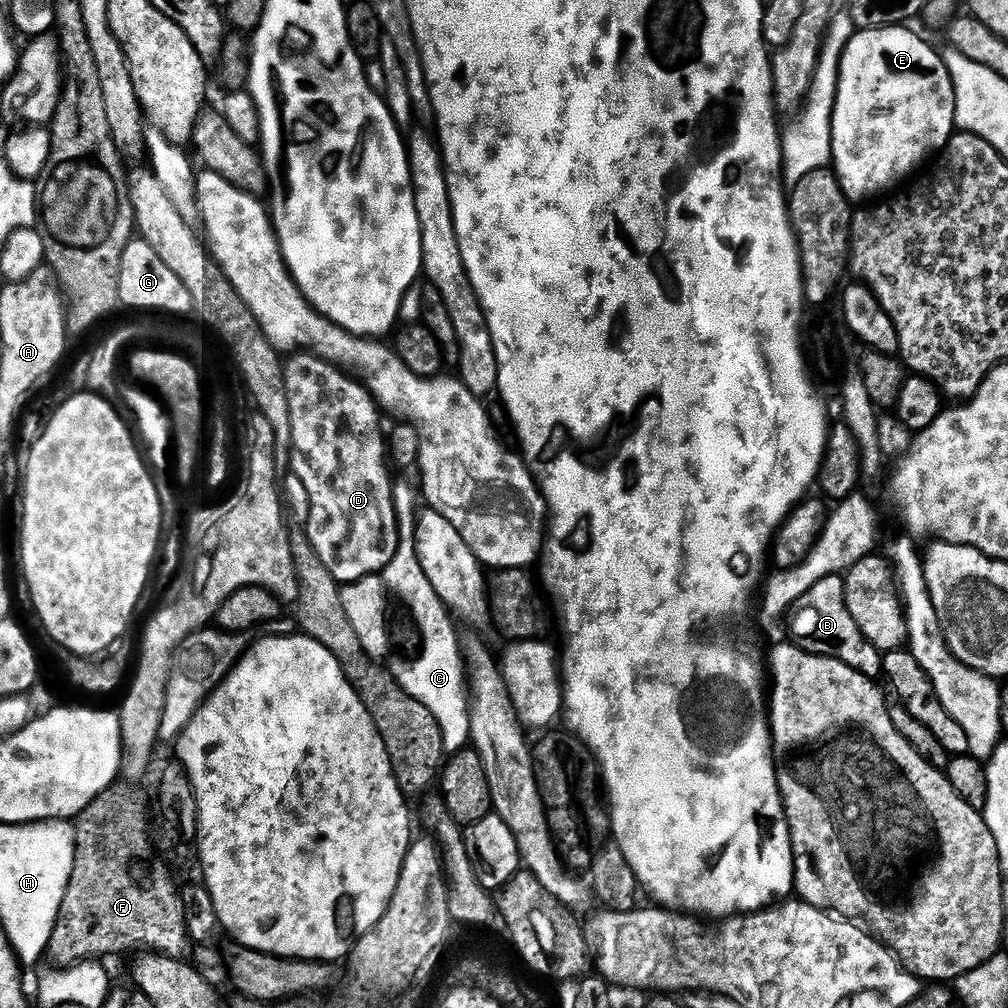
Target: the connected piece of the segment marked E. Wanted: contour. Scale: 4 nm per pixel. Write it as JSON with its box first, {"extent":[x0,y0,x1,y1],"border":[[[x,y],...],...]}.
{"extent":[832,26,957,206],"border":[[[893,26],[857,31],[840,60],[840,81],[836,87],[832,119],[832,164],[846,198],[856,206],[891,193],[891,188],[902,183],[927,156],[943,153],[957,131],[956,91],[943,55],[939,51],[936,53],[910,29],[908,26]]]}

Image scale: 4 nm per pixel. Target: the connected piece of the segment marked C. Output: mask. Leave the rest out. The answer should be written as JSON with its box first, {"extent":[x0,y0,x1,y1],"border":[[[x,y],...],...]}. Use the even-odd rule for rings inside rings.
{"extent":[382,483,472,754],"border":[[[400,483],[395,485],[394,495],[396,497],[396,521],[400,524],[400,541],[394,558],[384,567],[382,573],[384,585],[387,586],[393,597],[400,596],[401,602],[412,611],[412,616],[416,619],[417,626],[420,627],[420,636],[424,639],[424,649],[421,650],[420,657],[413,664],[404,664],[400,669],[395,669],[394,675],[402,686],[402,690],[406,690],[406,694],[418,698],[418,702],[422,702],[422,706],[426,706],[426,710],[430,710],[430,714],[434,714],[434,718],[442,730],[445,753],[455,754],[461,749],[469,747],[472,734],[470,692],[466,687],[466,656],[462,651],[462,644],[460,648],[459,638],[456,637],[456,628],[452,625],[453,613],[448,611],[442,598],[438,598],[434,586],[430,586],[430,578],[426,578],[426,570],[422,570],[422,562],[416,549],[416,521],[418,519],[416,496],[406,485]]]}

